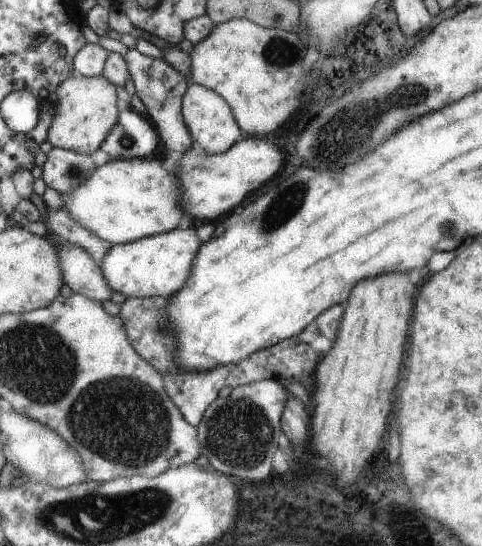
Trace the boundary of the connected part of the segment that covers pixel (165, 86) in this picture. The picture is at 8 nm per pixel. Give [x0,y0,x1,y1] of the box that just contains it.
[124,49,192,152]

